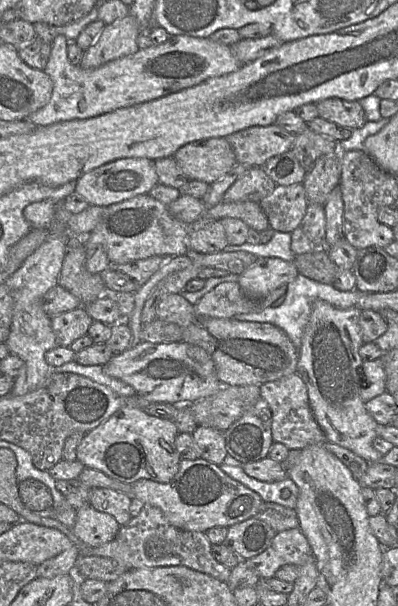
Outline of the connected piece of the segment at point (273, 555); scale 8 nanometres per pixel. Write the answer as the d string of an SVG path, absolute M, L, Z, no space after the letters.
M293 528L276 533L265 551L245 562L262 581L275 578L276 571L284 565L302 566L312 555L305 535L300 528Z

